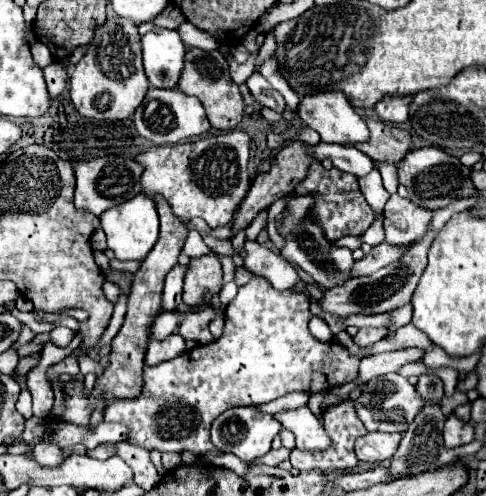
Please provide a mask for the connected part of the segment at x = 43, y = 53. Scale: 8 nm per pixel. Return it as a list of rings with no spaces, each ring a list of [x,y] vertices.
[[[32,42],[30,44],[30,50],[32,50],[32,56],[34,56],[34,62],[40,66],[40,68],[46,68],[48,64],[52,64],[52,56],[50,56],[50,50],[40,44],[40,42]]]

